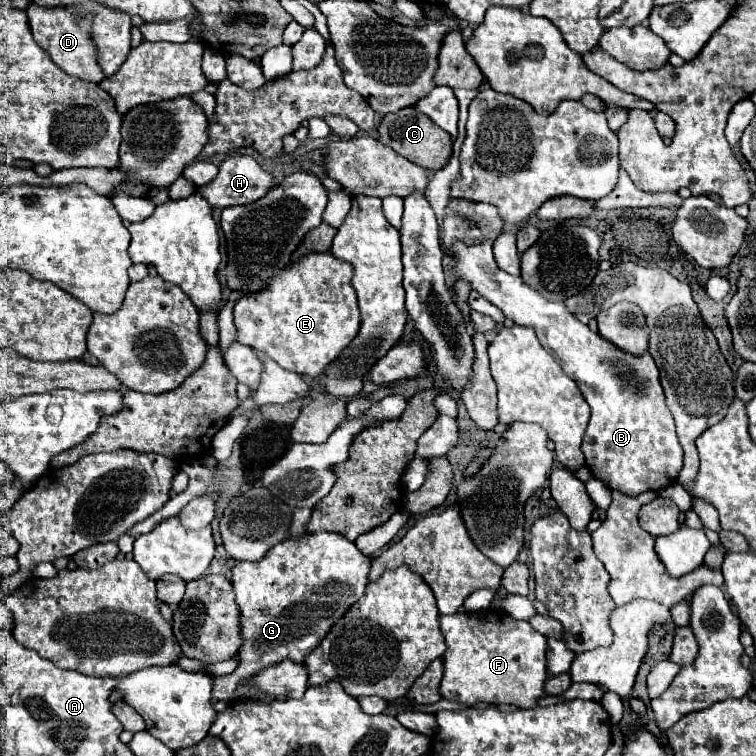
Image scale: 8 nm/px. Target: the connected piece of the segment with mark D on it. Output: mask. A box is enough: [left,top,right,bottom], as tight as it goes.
[26,4,104,84]

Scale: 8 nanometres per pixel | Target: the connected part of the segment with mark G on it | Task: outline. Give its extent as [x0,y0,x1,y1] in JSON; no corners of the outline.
[212,532,372,702]

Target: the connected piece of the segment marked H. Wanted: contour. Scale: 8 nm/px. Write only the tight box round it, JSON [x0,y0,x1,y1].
[198,154,274,210]

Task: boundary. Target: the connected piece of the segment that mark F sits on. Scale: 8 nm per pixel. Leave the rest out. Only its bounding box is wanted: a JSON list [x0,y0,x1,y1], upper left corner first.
[440,610,546,708]

